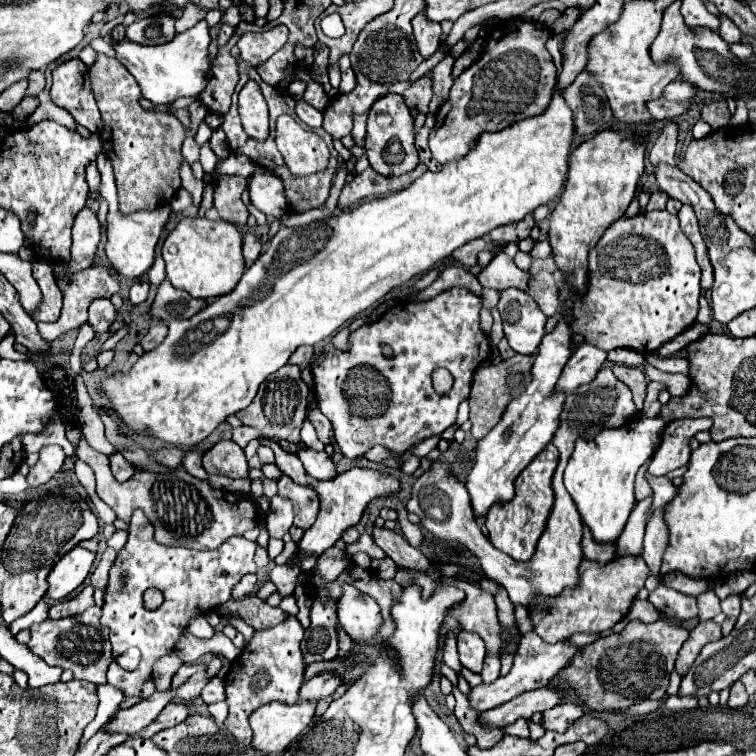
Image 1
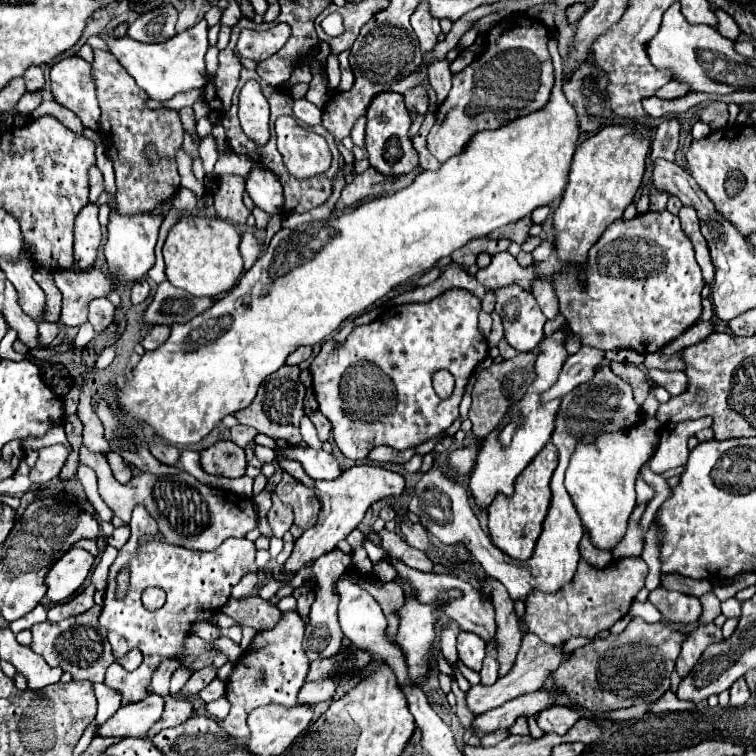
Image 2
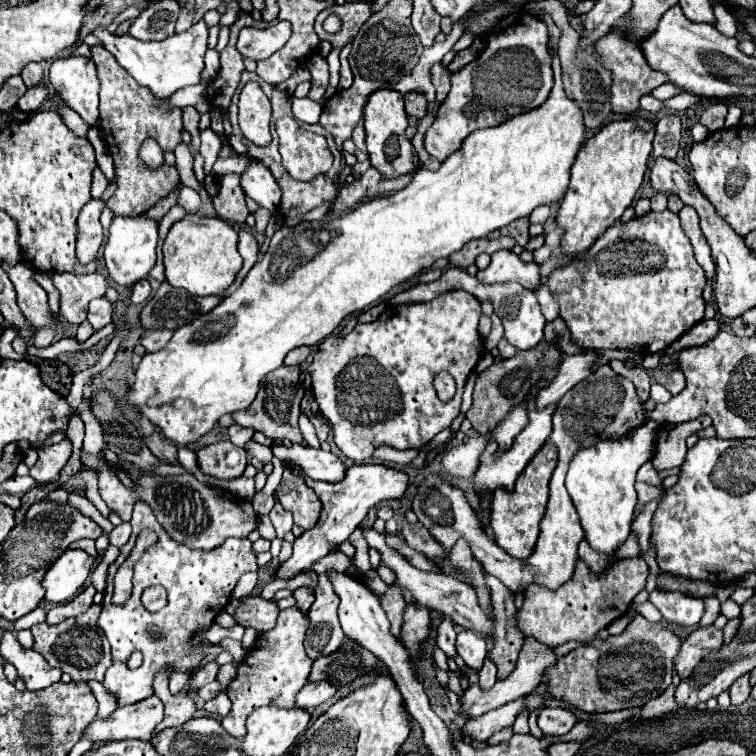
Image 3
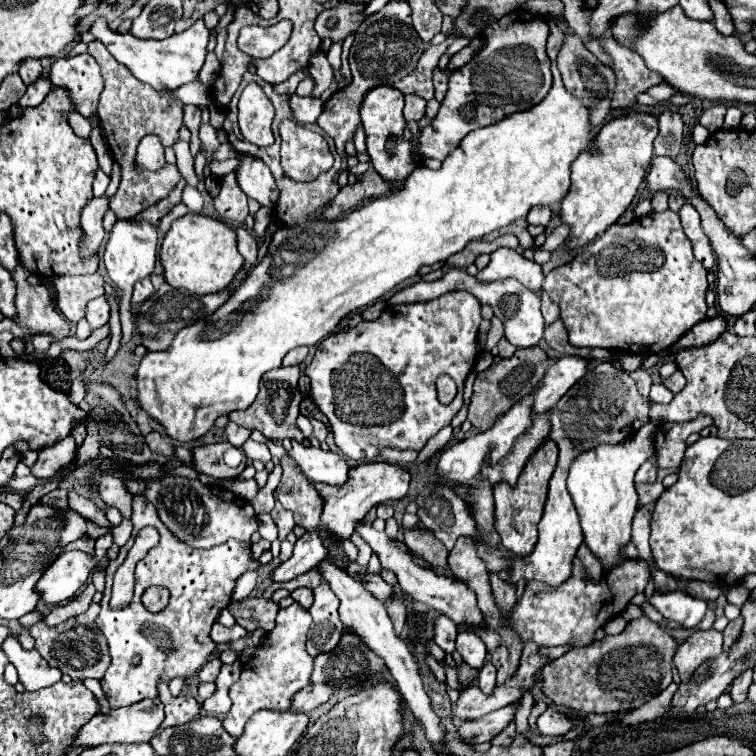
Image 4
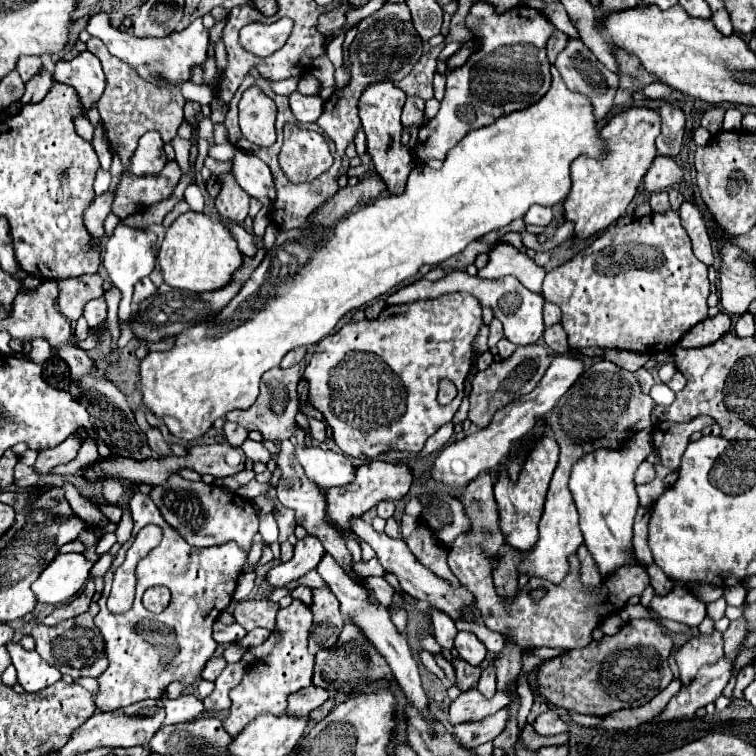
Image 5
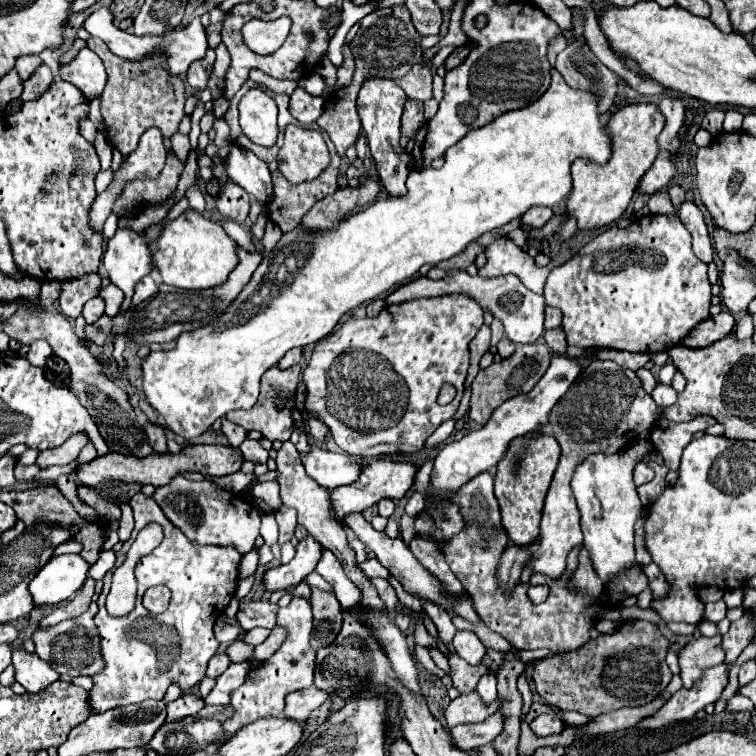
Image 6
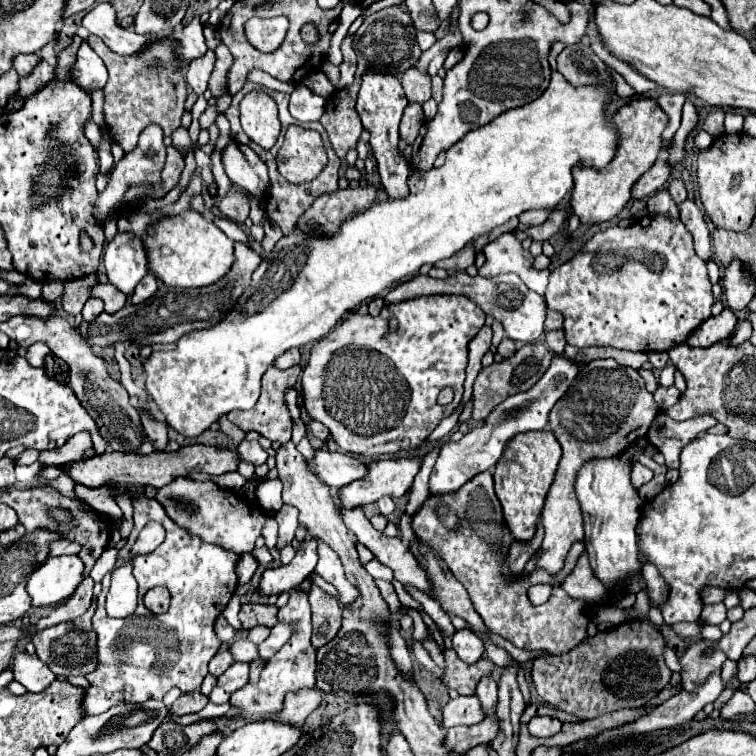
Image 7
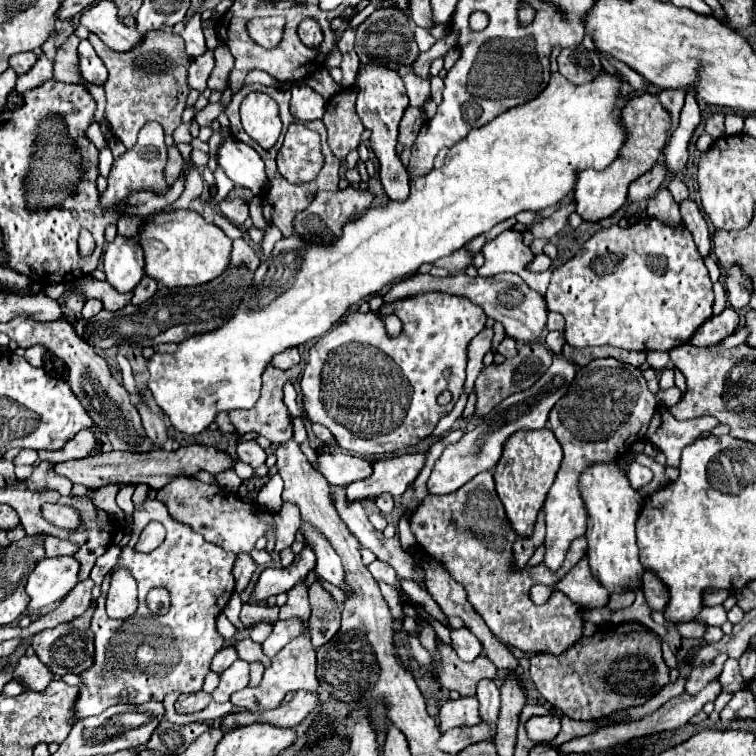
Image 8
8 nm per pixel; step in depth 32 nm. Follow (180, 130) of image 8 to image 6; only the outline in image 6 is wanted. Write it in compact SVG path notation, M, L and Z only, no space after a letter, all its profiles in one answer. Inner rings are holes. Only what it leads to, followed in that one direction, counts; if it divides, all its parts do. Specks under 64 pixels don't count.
M176 132L176 134L170 138L170 142L172 142L172 150L174 150L174 154L178 156L178 160L180 160L182 164L186 164L186 158L188 158L188 152L190 152L190 140L188 140L184 134Z

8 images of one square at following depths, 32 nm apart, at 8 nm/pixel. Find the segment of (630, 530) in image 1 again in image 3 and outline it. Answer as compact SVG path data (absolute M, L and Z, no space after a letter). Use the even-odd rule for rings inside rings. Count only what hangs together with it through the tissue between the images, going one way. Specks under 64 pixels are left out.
M630 532L628 540L624 540L624 544L620 544L616 558L622 560L622 558L636 558L636 556L640 556L640 544L638 544L634 532Z

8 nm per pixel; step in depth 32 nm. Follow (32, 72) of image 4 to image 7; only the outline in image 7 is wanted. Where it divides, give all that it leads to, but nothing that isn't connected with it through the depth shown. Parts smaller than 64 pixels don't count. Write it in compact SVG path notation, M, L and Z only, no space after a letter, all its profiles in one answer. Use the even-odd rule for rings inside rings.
M20 54L14 58L14 70L20 74L20 76L28 76L40 62L40 56L38 54Z

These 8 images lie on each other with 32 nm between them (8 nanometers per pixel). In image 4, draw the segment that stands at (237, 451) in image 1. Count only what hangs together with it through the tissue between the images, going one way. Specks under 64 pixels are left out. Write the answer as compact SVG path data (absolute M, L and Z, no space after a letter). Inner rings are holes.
M220 442L220 444L208 444L208 446L200 446L194 448L194 468L196 472L208 474L212 478L238 478L240 472L246 468L246 458L242 458L242 462L236 468L226 466L224 462L224 452L232 448L230 442Z

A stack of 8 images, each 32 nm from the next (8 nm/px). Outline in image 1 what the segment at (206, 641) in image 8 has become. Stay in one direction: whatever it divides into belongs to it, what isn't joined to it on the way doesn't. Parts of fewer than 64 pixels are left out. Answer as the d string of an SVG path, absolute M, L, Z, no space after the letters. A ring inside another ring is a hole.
M134 512L128 528L128 542L118 552L116 562L110 570L110 582L106 586L100 618L102 626L110 630L110 642L114 646L114 662L108 668L108 682L124 690L126 696L134 696L134 692L142 688L142 680L150 676L156 658L174 652L174 646L180 634L186 630L190 618L208 616L210 610L230 600L230 592L242 576L256 572L256 542L250 542L242 536L226 540L214 552L194 552L186 548L160 546L154 542L152 534L154 528L150 528L146 516L142 516L142 512ZM146 588L162 588L164 602L156 610L144 608L142 594L146 592ZM128 646L136 646L142 652L140 664L132 672L124 670L116 662L116 658Z

